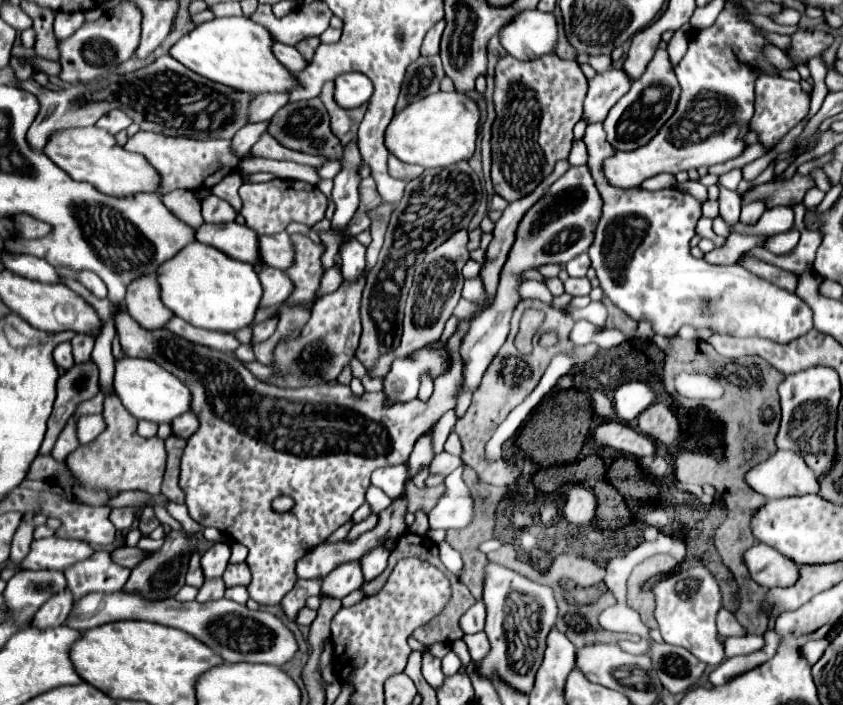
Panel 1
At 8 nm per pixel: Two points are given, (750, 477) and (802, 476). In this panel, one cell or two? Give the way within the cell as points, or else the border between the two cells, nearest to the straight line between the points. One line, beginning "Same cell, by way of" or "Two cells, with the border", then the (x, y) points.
Same cell, by way of (776, 480)

